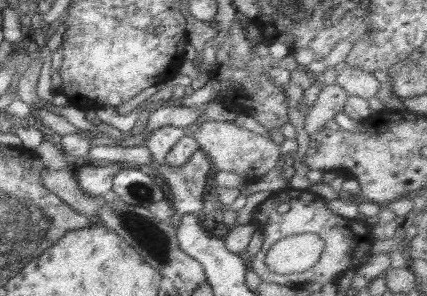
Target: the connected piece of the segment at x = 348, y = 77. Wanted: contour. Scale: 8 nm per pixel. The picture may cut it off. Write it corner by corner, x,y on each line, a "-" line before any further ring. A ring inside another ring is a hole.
349,66
341,68
337,74
337,79
335,79
335,84
343,87
349,96
357,96
365,100
377,97
381,87
381,83
373,74
357,68
351,69

